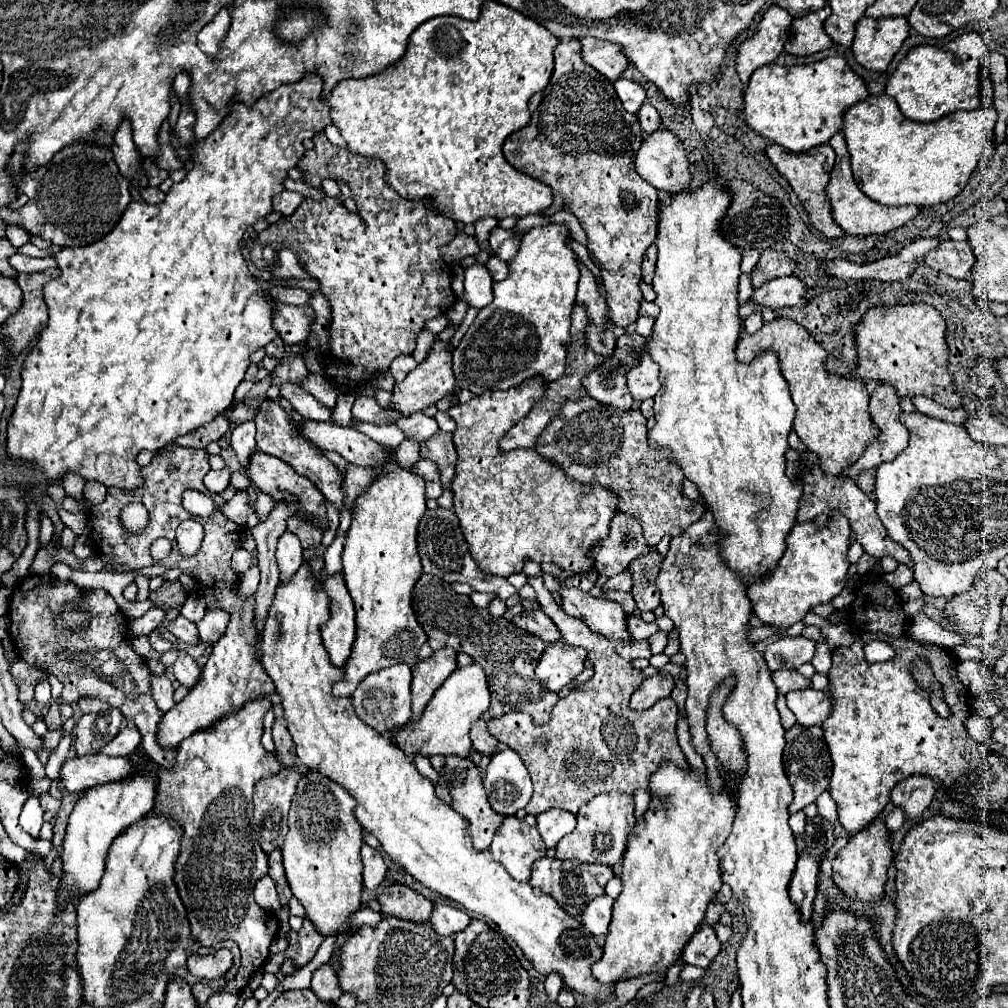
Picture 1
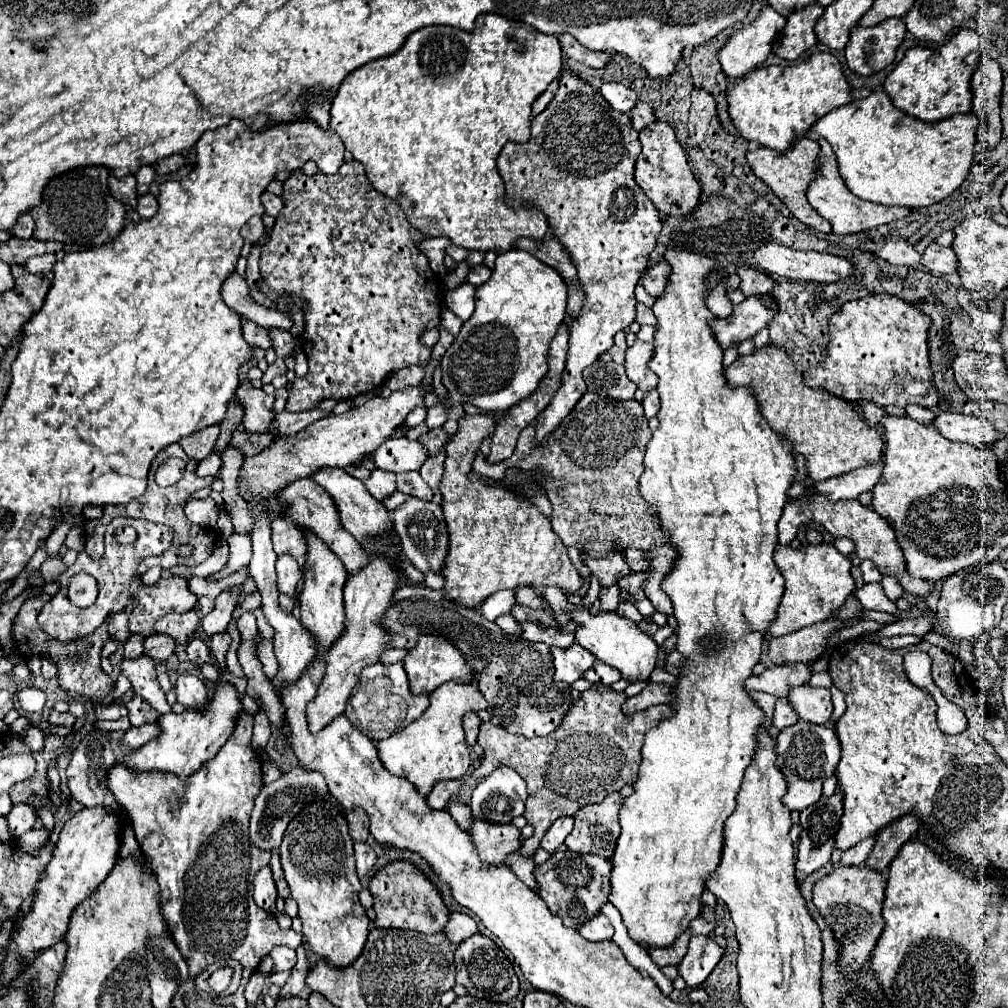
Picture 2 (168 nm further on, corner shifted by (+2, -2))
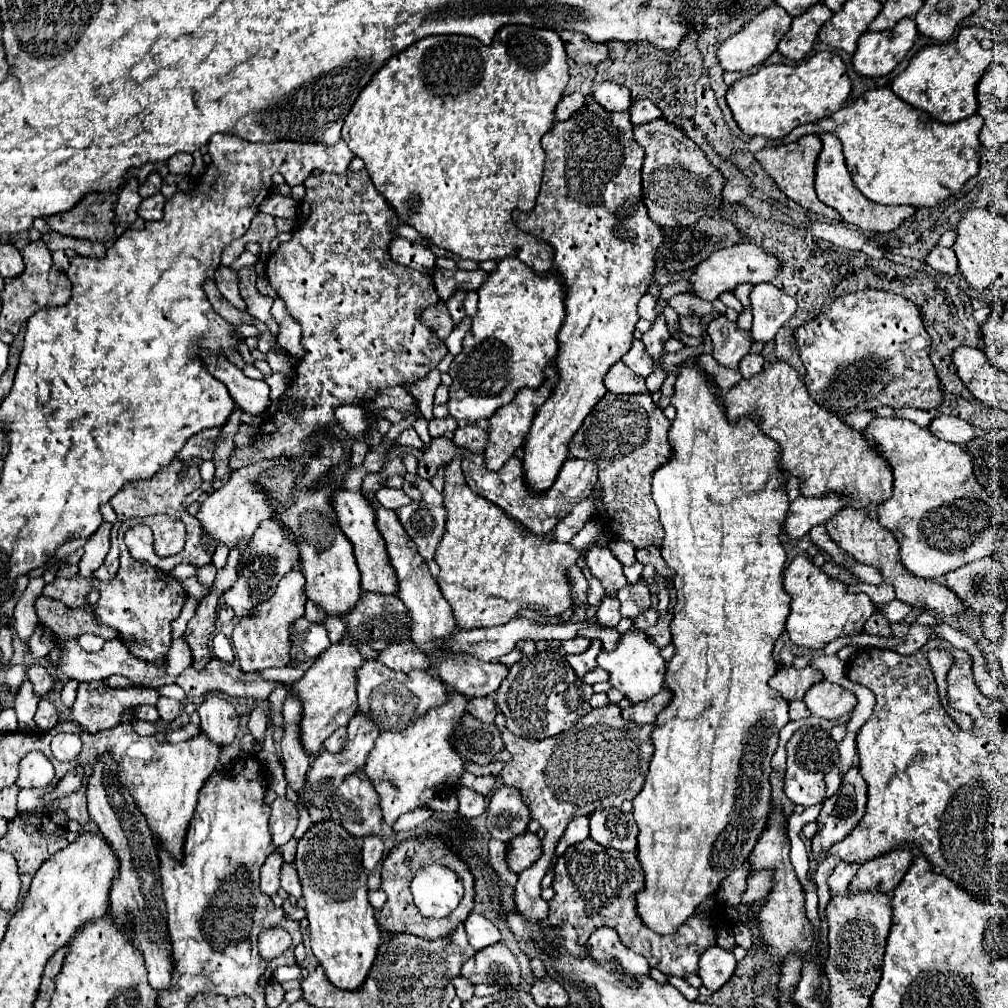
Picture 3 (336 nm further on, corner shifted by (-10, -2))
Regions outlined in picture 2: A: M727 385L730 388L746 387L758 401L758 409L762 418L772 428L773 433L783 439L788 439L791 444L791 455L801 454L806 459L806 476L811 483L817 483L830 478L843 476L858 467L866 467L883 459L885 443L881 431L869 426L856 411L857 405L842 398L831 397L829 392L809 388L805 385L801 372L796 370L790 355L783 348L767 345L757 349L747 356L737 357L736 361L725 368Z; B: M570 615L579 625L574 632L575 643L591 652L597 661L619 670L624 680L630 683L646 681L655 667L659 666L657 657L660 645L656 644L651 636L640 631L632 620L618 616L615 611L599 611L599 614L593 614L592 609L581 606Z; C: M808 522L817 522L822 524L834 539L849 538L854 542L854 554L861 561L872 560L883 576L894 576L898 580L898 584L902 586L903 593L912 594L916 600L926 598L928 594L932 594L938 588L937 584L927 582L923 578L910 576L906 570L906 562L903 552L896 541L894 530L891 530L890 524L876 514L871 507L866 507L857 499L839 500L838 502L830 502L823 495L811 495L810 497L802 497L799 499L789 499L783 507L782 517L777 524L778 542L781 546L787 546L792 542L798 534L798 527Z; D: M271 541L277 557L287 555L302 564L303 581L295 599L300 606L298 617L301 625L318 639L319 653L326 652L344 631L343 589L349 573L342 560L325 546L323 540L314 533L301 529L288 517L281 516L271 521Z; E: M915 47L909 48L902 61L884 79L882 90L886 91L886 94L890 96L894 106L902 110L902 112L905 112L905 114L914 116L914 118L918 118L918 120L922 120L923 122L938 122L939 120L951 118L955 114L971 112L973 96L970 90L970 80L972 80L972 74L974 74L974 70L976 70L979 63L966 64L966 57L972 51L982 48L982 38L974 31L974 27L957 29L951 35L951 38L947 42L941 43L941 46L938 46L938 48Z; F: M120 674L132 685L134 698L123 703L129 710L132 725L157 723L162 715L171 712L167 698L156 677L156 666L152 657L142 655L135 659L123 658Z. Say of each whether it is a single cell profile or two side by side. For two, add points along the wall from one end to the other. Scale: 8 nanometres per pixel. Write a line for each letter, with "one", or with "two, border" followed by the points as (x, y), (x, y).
A: one
B: one
C: one
D: two, border (301, 529), (300, 531), (305, 542), (305, 556), (301, 563)
E: one
F: two, border (135, 695), (141, 695), (161, 716)

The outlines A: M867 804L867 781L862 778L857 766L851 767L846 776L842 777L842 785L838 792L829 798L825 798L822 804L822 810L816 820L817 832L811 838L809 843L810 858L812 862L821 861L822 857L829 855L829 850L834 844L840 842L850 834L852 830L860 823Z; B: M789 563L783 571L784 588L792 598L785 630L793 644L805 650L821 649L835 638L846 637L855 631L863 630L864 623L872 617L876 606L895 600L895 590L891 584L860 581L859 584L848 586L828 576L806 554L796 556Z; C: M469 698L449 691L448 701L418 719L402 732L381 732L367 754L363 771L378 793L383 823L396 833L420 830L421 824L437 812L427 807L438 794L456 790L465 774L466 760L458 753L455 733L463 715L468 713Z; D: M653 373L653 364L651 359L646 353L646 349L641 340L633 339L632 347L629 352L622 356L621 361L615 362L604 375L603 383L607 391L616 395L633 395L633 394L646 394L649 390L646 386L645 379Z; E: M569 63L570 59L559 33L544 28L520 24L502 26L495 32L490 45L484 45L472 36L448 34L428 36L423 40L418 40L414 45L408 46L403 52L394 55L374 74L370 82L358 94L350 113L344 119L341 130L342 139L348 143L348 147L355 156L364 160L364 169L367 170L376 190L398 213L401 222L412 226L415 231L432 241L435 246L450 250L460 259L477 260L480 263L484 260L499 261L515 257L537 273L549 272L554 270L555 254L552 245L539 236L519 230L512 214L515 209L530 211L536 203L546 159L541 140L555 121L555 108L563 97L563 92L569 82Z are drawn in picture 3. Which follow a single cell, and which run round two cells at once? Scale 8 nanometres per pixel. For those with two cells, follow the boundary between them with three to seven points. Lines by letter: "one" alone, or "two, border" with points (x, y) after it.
A: one
B: two, border (849, 586), (854, 592), (865, 593), (875, 606)
C: two, border (426, 805), (414, 807), (404, 813), (389, 827)
D: two, border (620, 361), (633, 371), (645, 378)
E: one

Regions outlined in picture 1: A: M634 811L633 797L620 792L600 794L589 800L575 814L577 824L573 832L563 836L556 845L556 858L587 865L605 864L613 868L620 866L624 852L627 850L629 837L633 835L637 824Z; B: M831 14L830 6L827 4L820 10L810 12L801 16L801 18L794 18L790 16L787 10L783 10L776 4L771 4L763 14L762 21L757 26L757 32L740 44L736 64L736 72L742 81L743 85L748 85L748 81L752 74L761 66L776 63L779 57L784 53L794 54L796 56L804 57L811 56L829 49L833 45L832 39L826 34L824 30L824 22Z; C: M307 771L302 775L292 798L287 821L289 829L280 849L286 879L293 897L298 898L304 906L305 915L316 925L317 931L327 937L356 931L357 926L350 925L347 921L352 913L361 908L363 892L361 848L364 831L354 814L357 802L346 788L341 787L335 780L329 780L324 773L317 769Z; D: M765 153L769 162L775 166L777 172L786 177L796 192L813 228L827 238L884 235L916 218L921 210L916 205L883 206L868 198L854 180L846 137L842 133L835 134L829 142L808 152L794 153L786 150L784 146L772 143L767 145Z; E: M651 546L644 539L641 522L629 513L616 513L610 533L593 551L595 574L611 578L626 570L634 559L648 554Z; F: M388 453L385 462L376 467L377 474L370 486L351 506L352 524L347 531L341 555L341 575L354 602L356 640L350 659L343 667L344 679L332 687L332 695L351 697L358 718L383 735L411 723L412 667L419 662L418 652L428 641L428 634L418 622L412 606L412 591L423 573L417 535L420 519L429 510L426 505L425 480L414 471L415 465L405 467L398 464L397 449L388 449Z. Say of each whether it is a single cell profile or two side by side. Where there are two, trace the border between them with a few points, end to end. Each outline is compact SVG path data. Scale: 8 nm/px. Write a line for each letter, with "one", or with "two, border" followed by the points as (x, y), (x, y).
A: one
B: two, border (795, 19), (789, 25), (788, 37), (783, 45), (785, 52)
C: one
D: two, border (827, 143), (833, 149), (835, 159), (825, 192), (831, 205), (833, 219), (845, 234)
E: one
F: two, border (411, 667), (407, 663), (400, 661), (373, 671), (353, 690), (351, 696)

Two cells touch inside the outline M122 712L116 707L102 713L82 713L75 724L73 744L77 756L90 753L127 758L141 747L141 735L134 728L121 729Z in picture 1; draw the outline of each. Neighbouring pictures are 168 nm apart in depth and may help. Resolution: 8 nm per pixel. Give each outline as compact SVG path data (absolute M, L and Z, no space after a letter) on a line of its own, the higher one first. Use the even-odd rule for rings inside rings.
M111 706L102 713L82 713L73 731L77 756L95 753L95 749L113 740L121 730L123 718L122 712Z
M124 728L116 734L113 740L109 740L103 747L95 749L95 754L104 754L111 757L125 757L127 758L132 753L141 747L141 735L138 730L134 728Z

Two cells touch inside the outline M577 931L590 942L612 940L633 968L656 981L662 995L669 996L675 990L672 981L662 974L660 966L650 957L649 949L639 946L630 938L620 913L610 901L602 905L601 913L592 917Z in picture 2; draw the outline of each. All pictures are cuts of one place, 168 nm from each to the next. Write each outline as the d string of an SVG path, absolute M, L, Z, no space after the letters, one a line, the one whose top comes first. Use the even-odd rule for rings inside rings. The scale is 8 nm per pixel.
M608 901L607 904L602 905L601 913L607 916L610 924L612 924L614 934L611 940L622 950L628 963L639 972L653 978L662 995L669 996L675 990L672 987L672 981L662 974L660 966L650 957L649 949L639 946L637 942L630 938L617 908Z
M602 913L592 917L577 931L582 938L589 940L590 942L611 940L614 934L614 928L612 924L610 924L608 917L604 916Z

